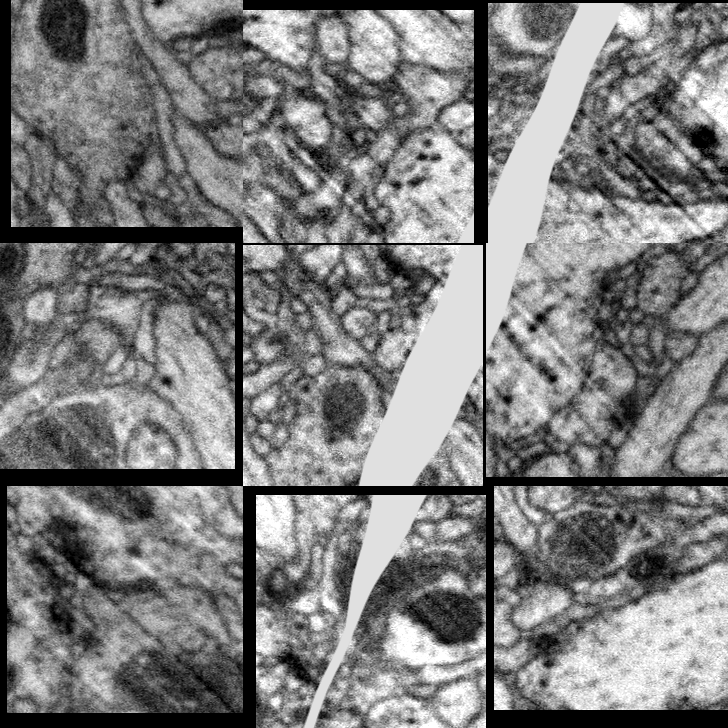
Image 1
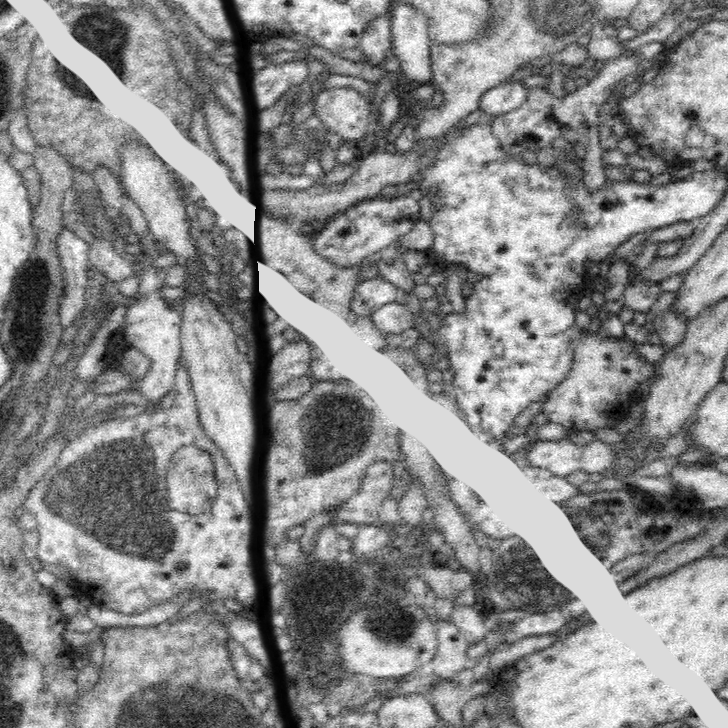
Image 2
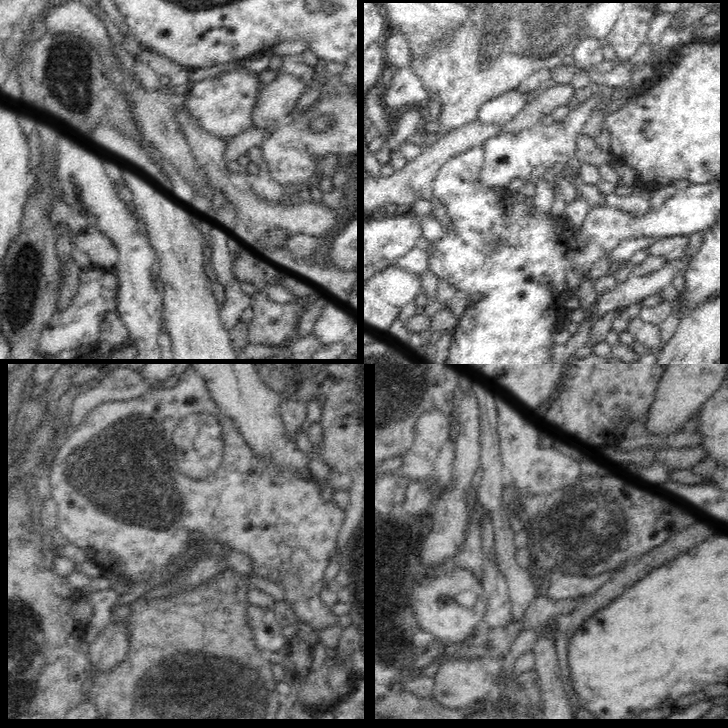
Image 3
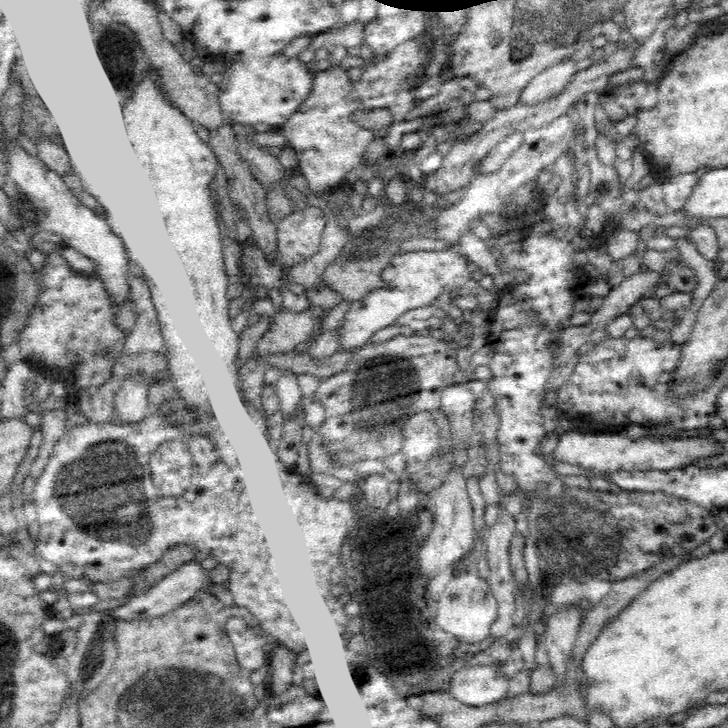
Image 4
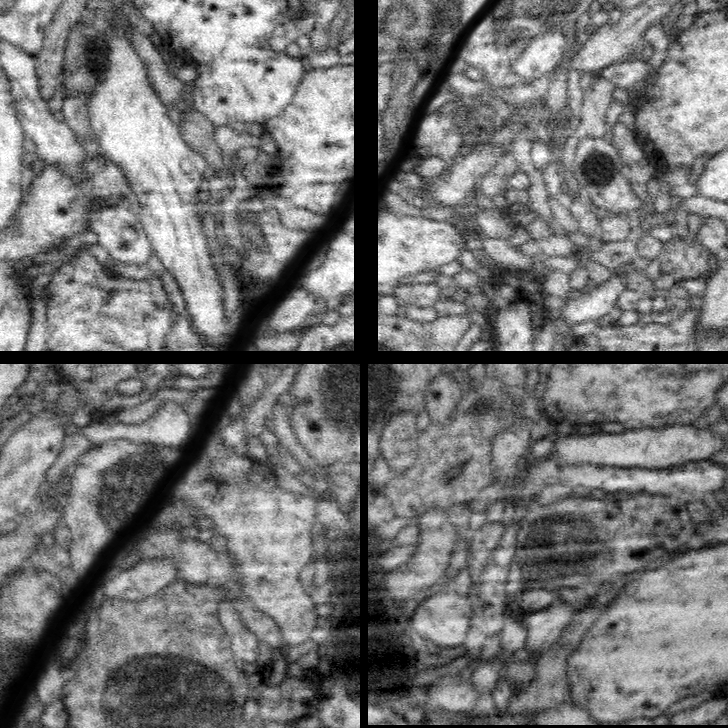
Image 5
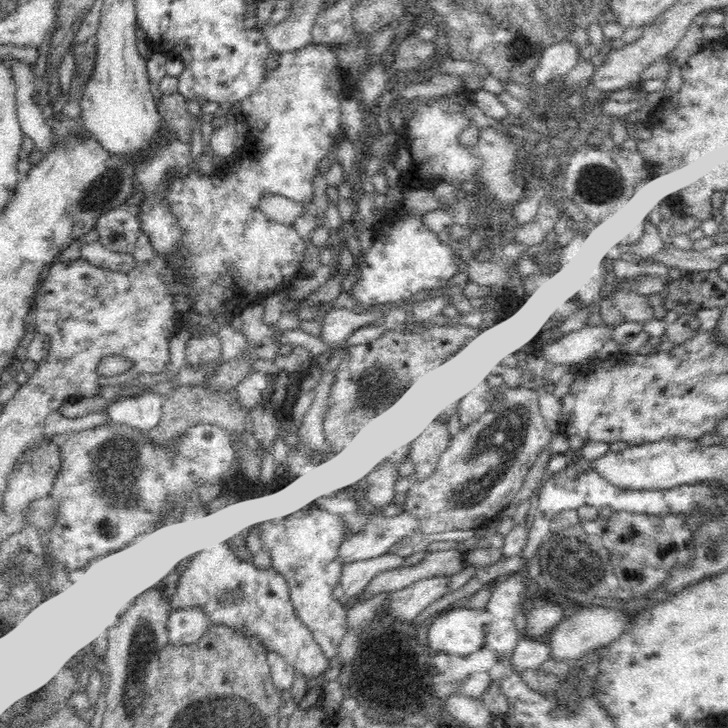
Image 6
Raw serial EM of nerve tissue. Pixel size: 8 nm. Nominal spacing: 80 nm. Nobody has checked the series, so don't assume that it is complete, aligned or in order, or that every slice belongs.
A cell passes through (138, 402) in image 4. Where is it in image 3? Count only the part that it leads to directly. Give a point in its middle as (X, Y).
(86, 186)

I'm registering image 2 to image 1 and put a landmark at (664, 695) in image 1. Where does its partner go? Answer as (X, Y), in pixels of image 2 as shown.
(620, 717)

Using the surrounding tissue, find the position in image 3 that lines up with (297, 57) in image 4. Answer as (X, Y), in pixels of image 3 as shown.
(260, 64)

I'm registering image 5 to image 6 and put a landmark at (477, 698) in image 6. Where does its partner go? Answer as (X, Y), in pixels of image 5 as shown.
(470, 688)

